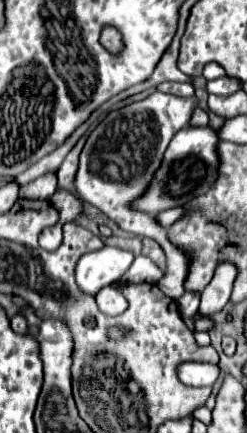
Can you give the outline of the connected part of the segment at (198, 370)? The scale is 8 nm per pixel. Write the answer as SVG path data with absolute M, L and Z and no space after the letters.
M186 363L178 367L178 377L182 377L184 385L206 387L216 383L216 379L220 377L220 369L212 369L212 365L206 363Z

